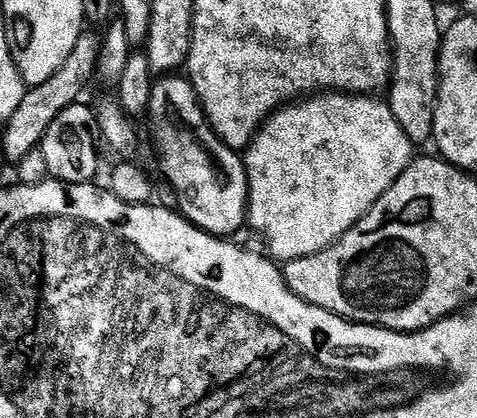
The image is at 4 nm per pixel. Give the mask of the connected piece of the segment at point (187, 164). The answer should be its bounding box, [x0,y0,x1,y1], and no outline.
[147,73,248,237]

